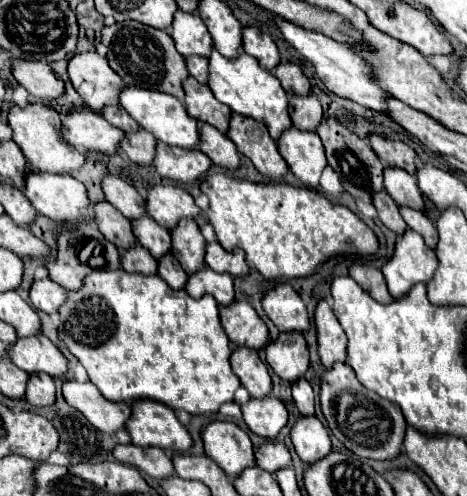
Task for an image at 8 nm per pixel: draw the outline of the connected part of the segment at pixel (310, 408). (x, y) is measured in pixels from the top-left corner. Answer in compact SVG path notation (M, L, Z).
M300 378L296 380L296 384L292 384L292 398L296 402L296 408L300 410L302 416L314 416L314 392L312 386Z

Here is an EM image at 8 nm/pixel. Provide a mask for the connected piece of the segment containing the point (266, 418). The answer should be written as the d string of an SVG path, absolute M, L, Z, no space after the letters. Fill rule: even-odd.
M266 396L266 400L250 398L242 406L242 414L246 426L266 440L274 440L278 432L288 424L286 404L276 396Z

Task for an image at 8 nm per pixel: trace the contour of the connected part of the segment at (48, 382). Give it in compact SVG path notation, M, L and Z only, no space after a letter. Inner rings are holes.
M30 376L26 400L32 406L52 406L56 402L56 386L50 376Z

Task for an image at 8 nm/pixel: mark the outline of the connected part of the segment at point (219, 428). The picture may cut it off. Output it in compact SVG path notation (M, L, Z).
M212 422L202 432L206 456L210 456L230 478L238 478L246 468L256 466L254 448L248 434L232 422Z

